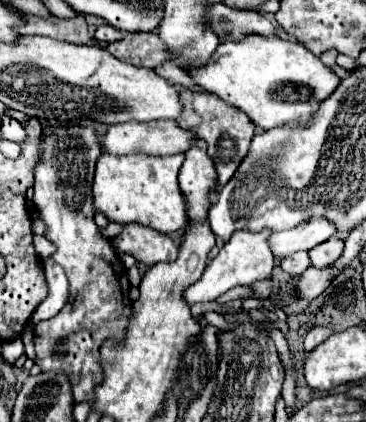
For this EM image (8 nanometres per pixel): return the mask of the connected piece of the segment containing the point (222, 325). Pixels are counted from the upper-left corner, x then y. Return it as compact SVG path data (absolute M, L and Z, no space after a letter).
M209 311L204 314L204 318L206 321L215 326L219 331L233 331L236 329L241 323L228 323L225 318L216 312Z

